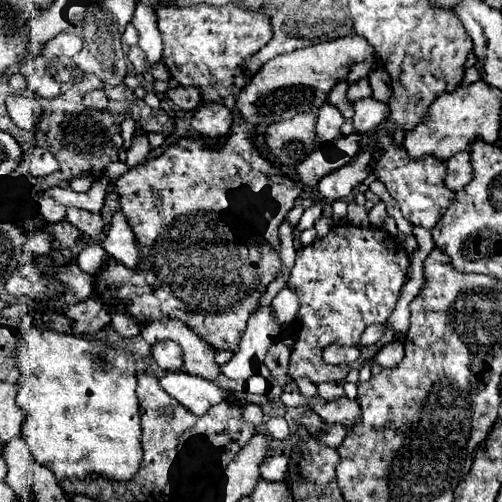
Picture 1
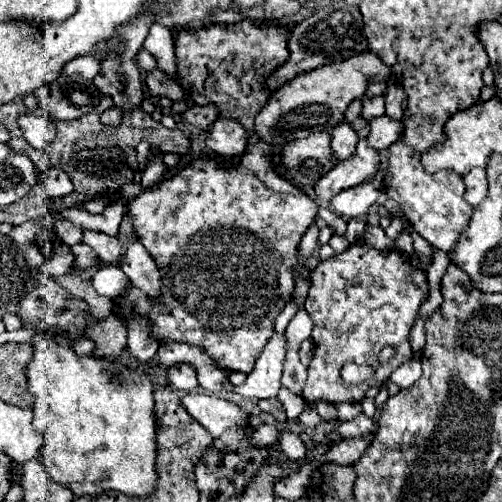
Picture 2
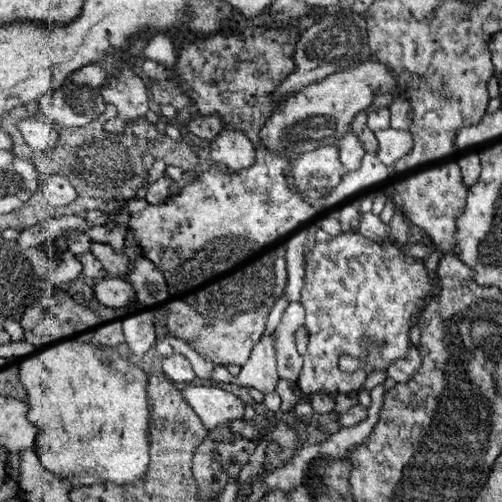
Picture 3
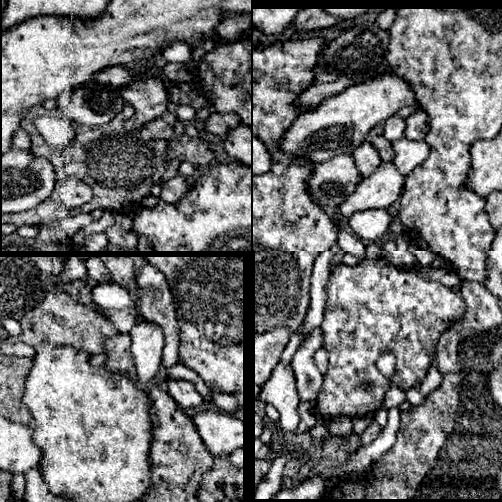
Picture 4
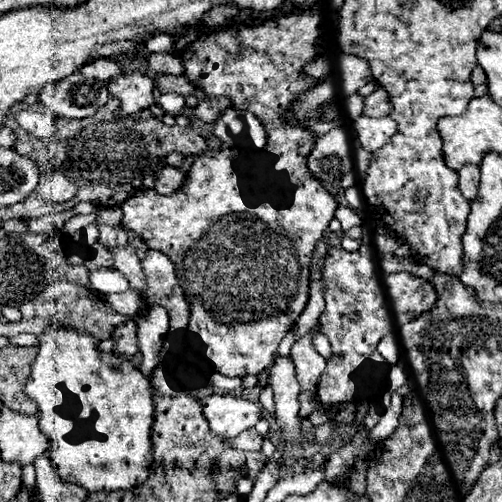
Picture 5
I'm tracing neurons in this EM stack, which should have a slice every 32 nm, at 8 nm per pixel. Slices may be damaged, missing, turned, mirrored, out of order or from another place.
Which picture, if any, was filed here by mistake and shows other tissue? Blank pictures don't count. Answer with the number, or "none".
none

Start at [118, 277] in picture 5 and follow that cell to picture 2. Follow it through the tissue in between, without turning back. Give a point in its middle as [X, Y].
[109, 281]

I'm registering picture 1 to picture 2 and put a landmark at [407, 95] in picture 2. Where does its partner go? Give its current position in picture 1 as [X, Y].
[392, 77]

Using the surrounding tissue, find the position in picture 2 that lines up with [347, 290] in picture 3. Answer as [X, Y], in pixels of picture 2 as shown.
[352, 301]

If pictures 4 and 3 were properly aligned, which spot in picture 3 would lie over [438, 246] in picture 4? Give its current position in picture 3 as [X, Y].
[413, 204]

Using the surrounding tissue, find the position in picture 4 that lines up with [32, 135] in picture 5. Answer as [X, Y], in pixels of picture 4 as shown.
[49, 141]

